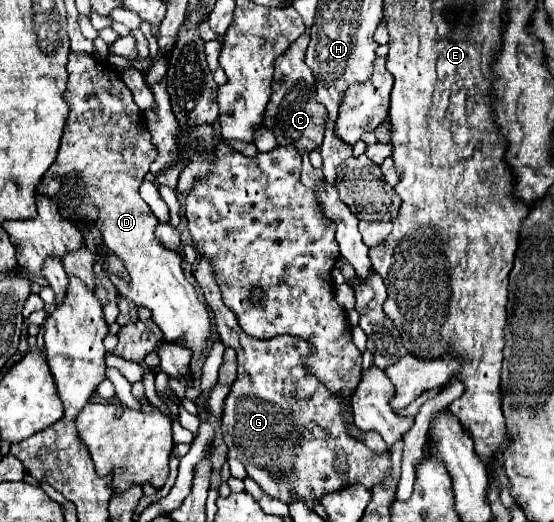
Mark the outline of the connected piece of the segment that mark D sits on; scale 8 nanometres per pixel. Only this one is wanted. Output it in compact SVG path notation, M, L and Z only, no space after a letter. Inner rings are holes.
M69 54L69 64L67 64L67 72L69 72L69 82L67 82L67 92L65 92L65 100L69 104L69 118L65 124L65 132L61 138L61 146L59 146L59 154L53 162L53 166L45 172L43 176L43 186L47 188L47 192L59 194L63 190L63 180L75 178L79 184L79 204L75 208L77 218L69 218L73 222L91 222L89 226L95 226L101 234L101 244L97 246L99 254L107 258L107 254L115 254L123 264L125 264L125 272L129 276L129 280L117 276L117 274L109 274L109 278L113 280L113 284L117 286L117 290L121 292L123 298L135 302L135 304L143 304L153 312L153 322L161 328L165 340L181 344L185 348L191 350L191 374L185 376L183 384L189 388L195 382L195 362L201 360L203 352L209 348L209 338L211 338L211 314L209 308L205 306L203 300L199 300L199 294L195 290L195 286L185 278L183 274L183 258L169 250L157 236L155 236L155 228L159 226L159 218L151 212L151 208L145 204L145 200L139 194L139 186L145 178L145 174L149 172L151 162L157 158L157 148L151 142L149 130L143 122L143 112L137 108L137 104L133 102L131 90L123 84L123 80L119 78L119 74L109 66L109 64L101 64L99 60L95 60L91 54Z

